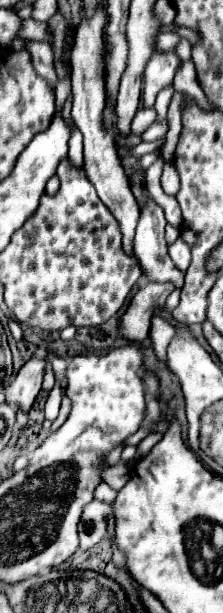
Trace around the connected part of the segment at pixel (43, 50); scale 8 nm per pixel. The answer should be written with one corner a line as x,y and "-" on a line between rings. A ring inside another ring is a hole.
28,40
26,42
26,50
30,54
30,62
36,68
36,74
42,76
44,80
48,80
52,84
52,88
56,88
58,78
56,78
56,70
54,70
54,58
52,58
52,48
48,42
36,42
36,40

